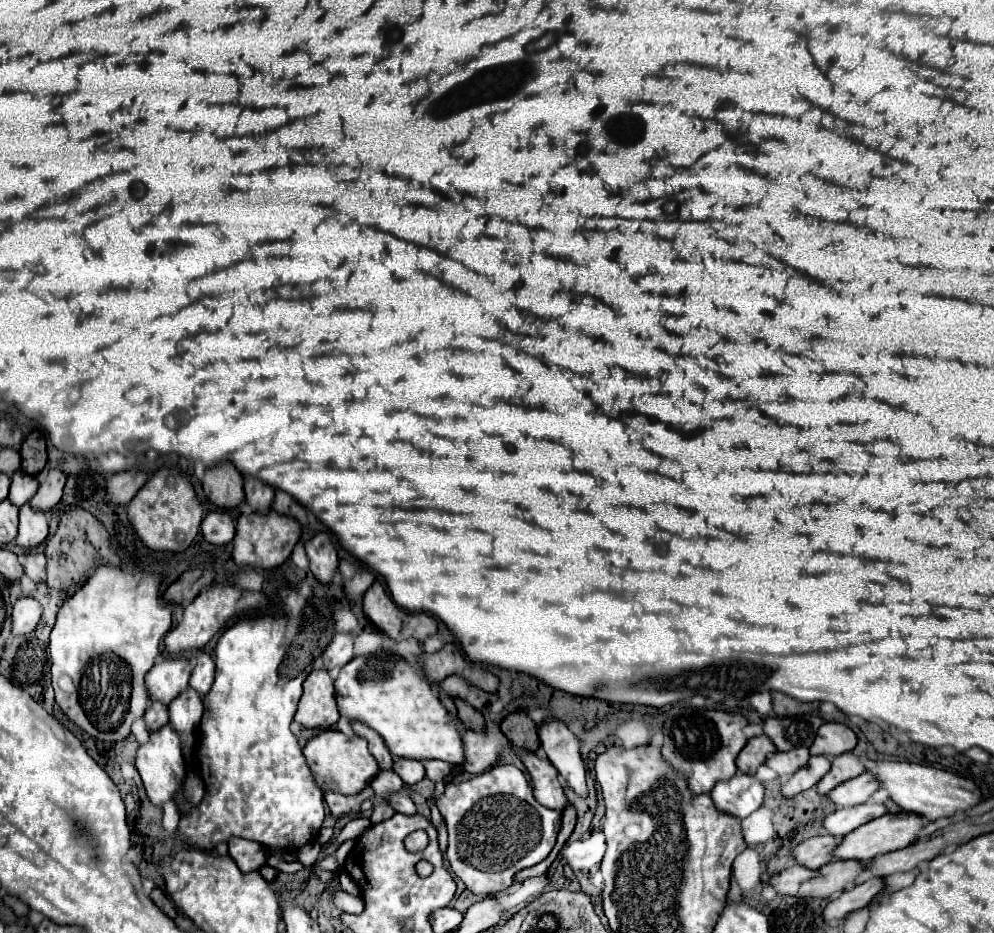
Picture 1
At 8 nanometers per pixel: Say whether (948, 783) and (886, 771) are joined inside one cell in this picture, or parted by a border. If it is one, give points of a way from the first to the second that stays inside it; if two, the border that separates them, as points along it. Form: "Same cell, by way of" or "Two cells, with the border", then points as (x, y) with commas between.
Same cell, by way of (918, 772)

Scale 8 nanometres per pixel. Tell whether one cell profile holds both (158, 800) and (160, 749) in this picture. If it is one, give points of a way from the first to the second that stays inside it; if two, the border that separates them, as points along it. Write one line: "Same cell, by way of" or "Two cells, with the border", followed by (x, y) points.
Same cell, by way of (156, 775)

